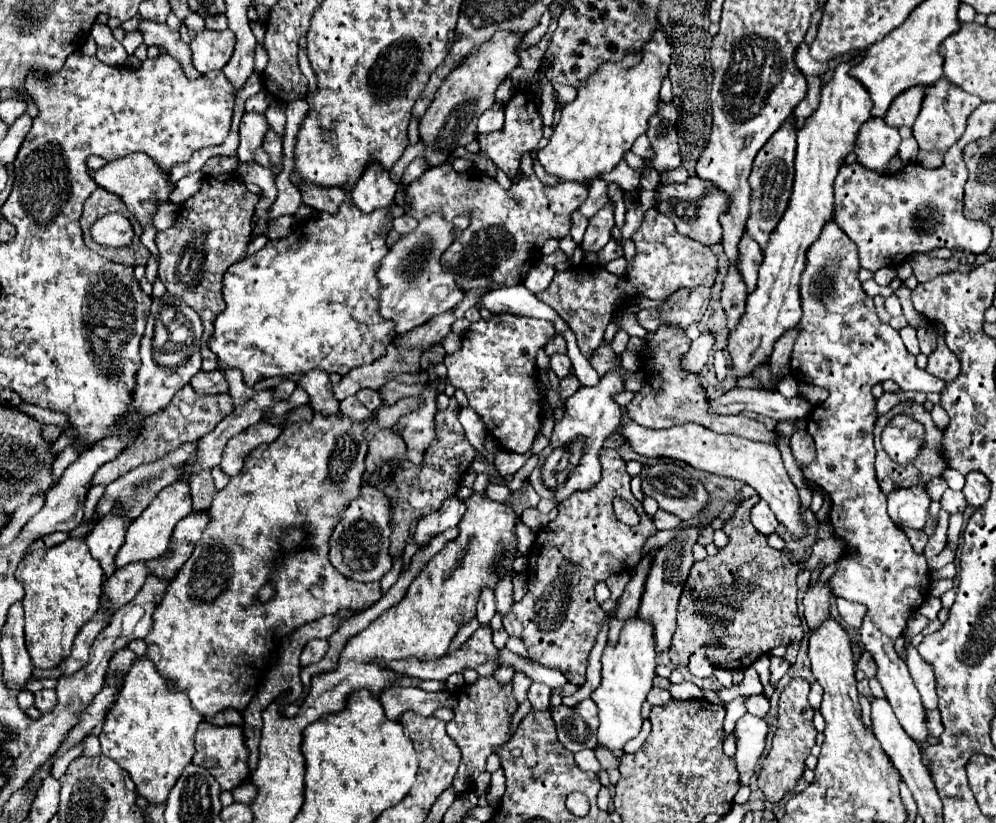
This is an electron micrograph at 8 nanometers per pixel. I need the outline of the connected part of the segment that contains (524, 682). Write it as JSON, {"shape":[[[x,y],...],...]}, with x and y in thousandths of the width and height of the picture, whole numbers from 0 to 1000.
{"shape":[[[518,817],[518,819],[516,819],[514,831],[516,831],[516,848],[520,851],[520,855],[524,855],[524,853],[528,851],[528,841],[530,841],[530,836],[532,836],[534,826],[532,826],[532,824],[528,824],[524,817]]]}

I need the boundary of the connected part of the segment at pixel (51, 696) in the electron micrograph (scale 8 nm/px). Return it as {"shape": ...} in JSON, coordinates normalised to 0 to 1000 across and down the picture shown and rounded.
{"shape":[[[40,838],[40,841],[36,841],[34,846],[36,846],[34,858],[36,858],[42,868],[50,865],[50,863],[56,858],[56,841],[54,841],[54,838]]]}

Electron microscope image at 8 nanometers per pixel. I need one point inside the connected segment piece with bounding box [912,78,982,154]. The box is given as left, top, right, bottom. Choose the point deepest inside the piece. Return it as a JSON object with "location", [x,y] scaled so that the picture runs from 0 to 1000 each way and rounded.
{"location":[946,146]}

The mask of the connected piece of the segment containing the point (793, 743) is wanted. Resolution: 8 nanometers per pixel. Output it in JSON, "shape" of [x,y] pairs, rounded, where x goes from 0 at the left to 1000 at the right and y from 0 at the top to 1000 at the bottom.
{"shape":[[[795,824],[793,831],[785,838],[783,843],[783,860],[781,860],[781,887],[775,899],[775,911],[771,914],[763,943],[761,943],[761,955],[769,965],[773,974],[781,974],[791,960],[797,957],[801,945],[805,943],[807,936],[807,923],[811,921],[815,906],[819,904],[819,885],[815,880],[817,863],[811,855],[811,841],[813,831],[805,824]]]}

